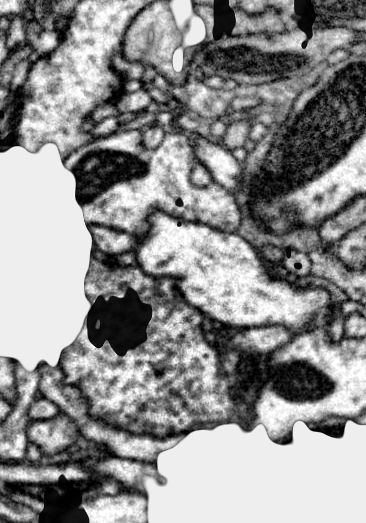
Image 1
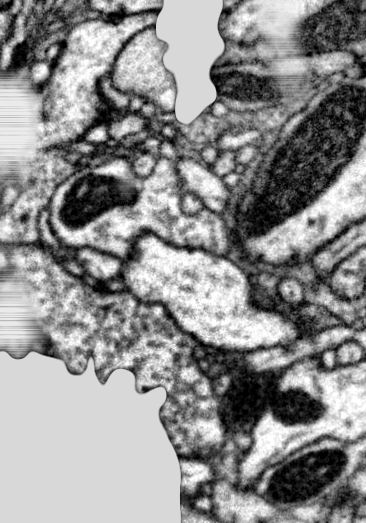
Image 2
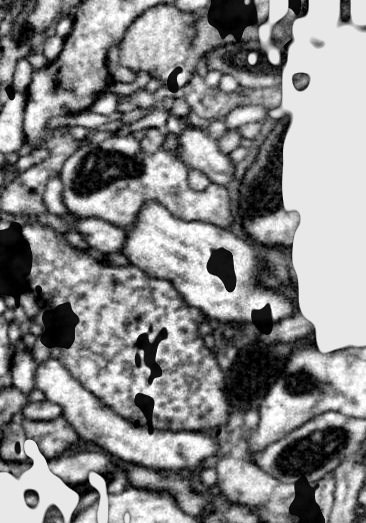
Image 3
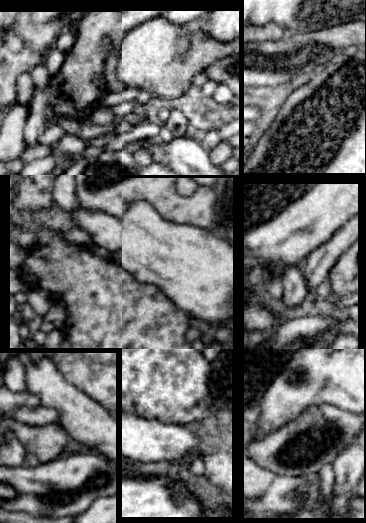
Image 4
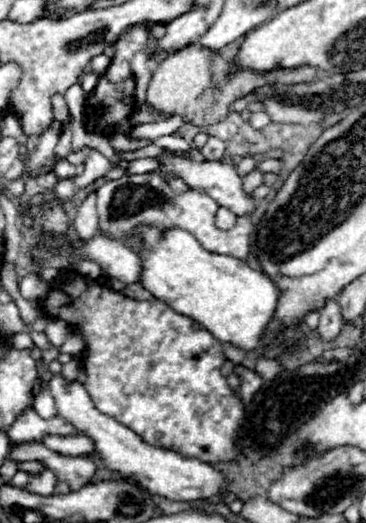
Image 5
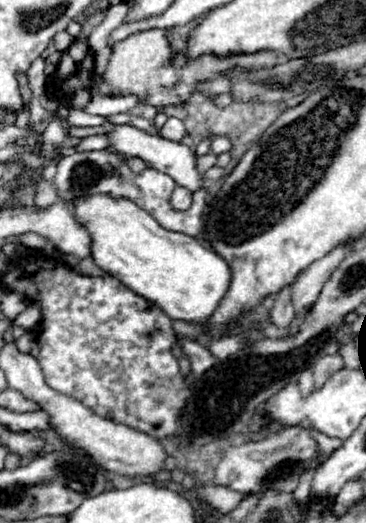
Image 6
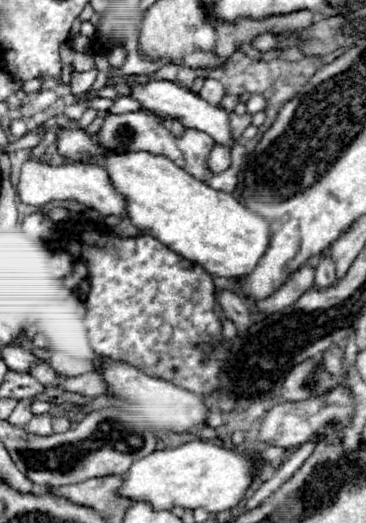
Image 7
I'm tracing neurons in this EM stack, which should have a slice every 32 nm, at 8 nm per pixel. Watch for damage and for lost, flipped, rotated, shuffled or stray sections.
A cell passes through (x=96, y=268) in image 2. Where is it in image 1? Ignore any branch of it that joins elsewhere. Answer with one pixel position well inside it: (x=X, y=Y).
(x=113, y=242)

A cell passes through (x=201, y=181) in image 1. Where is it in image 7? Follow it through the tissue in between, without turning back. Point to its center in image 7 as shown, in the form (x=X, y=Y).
(x=219, y=160)

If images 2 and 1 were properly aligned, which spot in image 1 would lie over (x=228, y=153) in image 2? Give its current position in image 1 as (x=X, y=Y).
(x=237, y=128)

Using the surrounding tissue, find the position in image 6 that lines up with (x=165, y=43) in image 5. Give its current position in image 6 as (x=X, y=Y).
(x=127, y=20)

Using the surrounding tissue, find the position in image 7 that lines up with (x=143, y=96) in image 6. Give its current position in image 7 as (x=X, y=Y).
(x=179, y=56)

